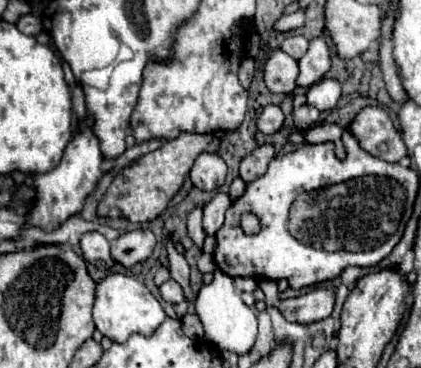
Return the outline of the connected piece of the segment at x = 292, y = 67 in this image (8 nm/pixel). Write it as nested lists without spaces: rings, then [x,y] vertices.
[[[276,49],[264,71],[264,83],[272,93],[292,93],[296,89],[296,79],[298,79],[298,61],[286,55],[284,51]]]

